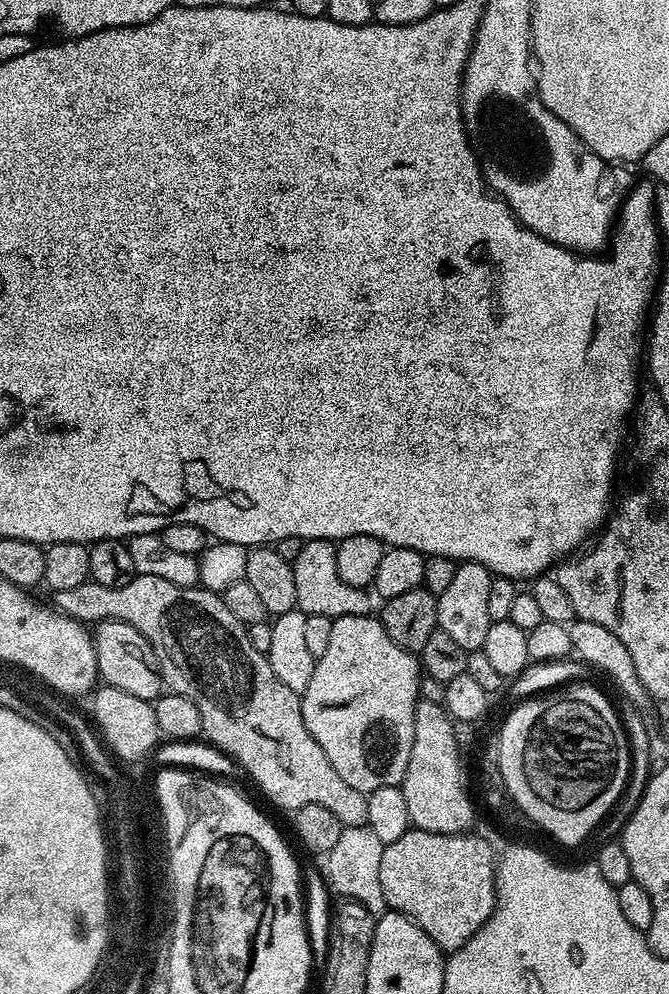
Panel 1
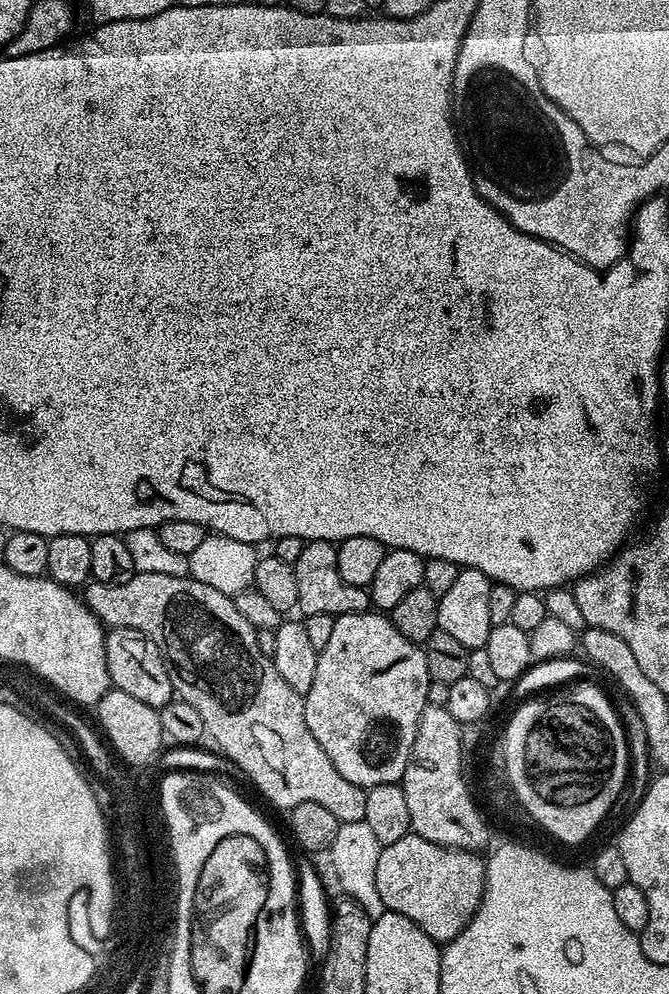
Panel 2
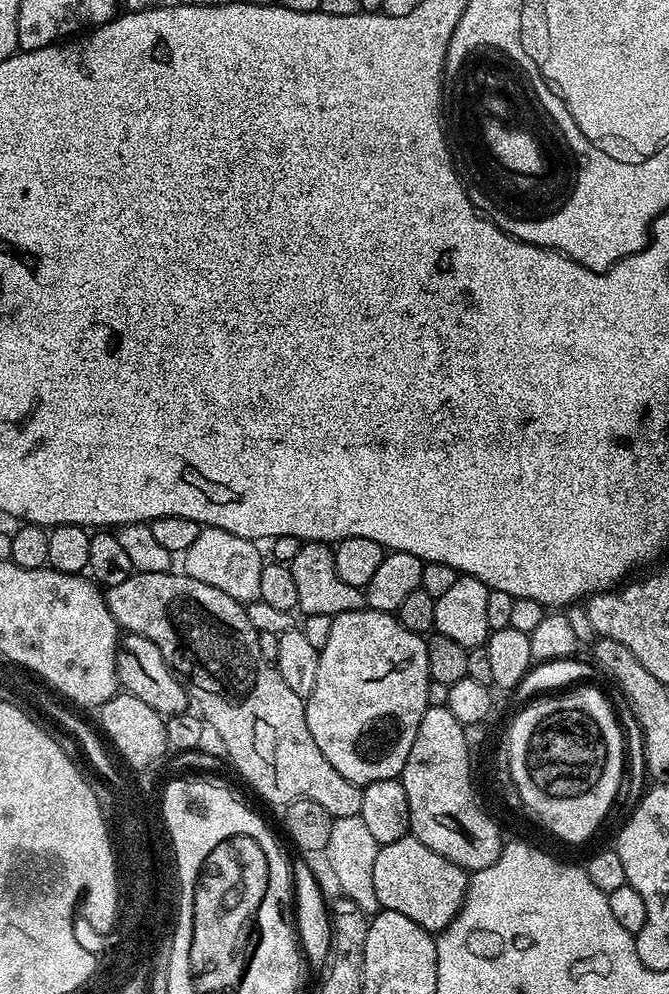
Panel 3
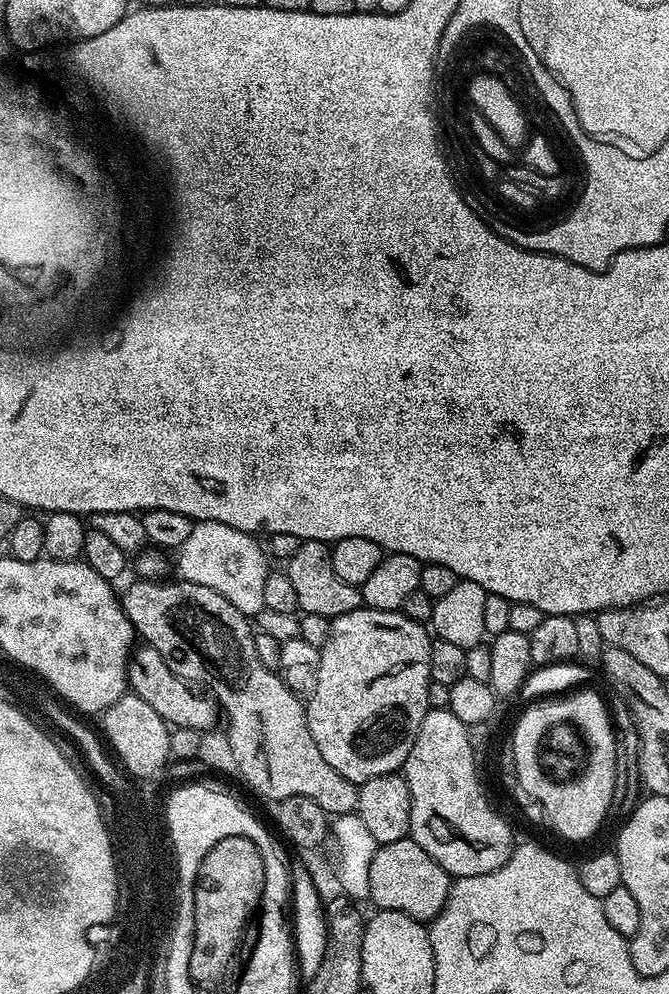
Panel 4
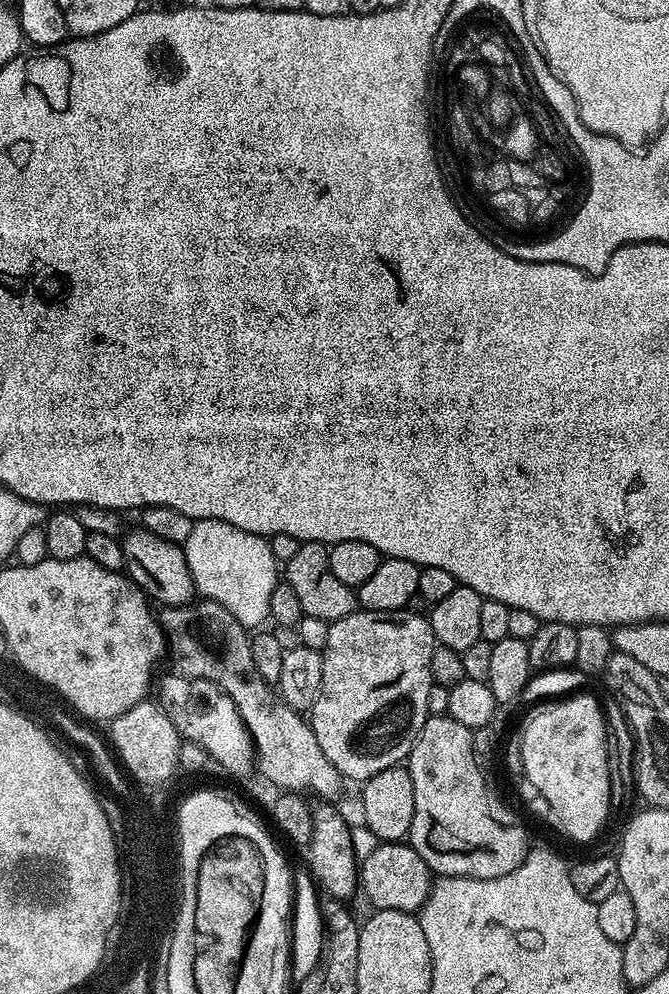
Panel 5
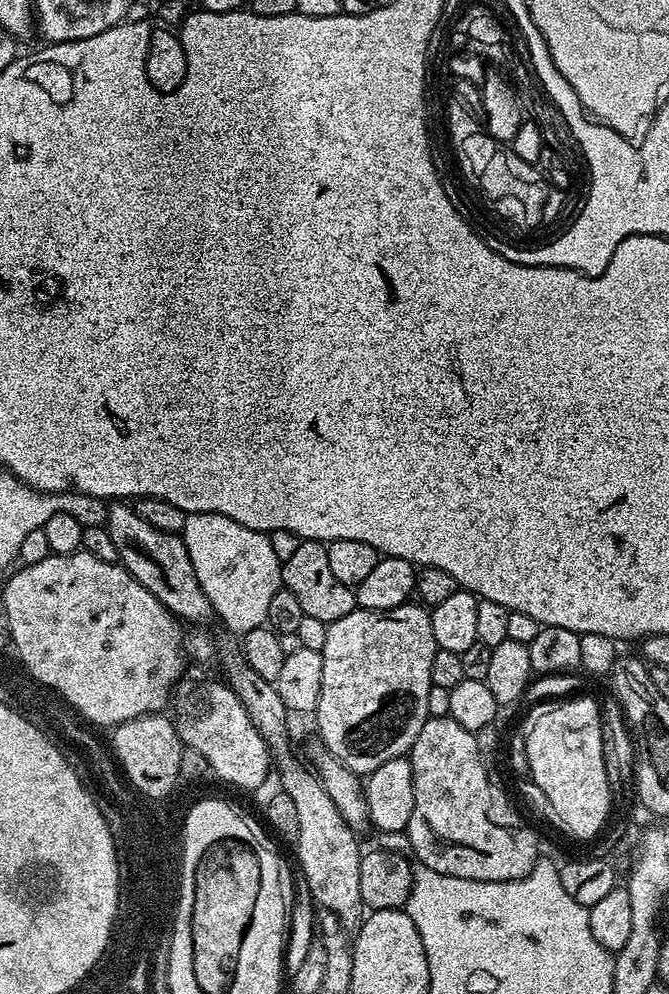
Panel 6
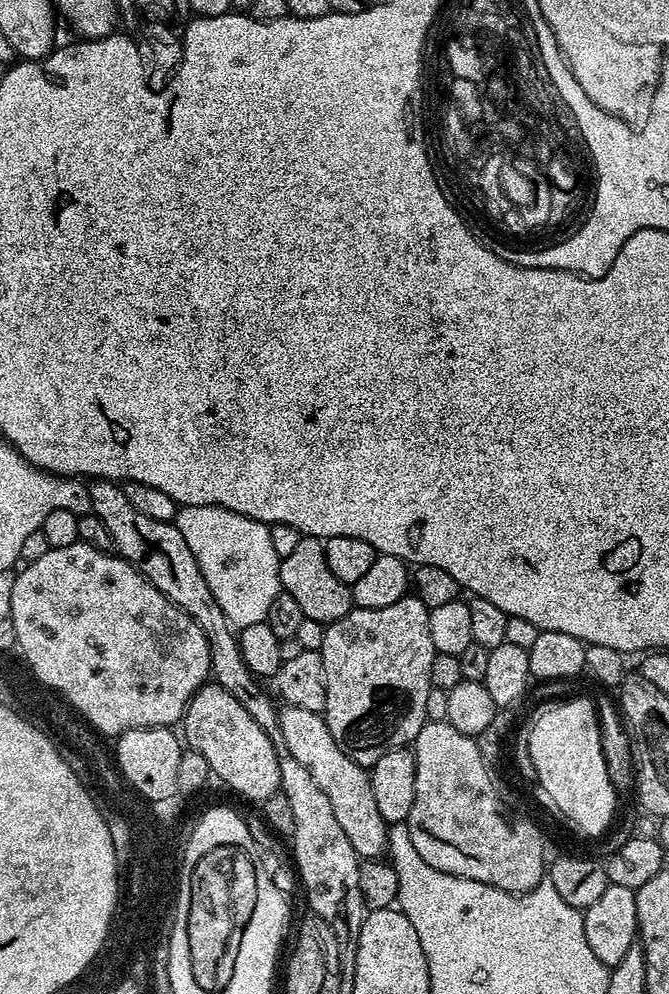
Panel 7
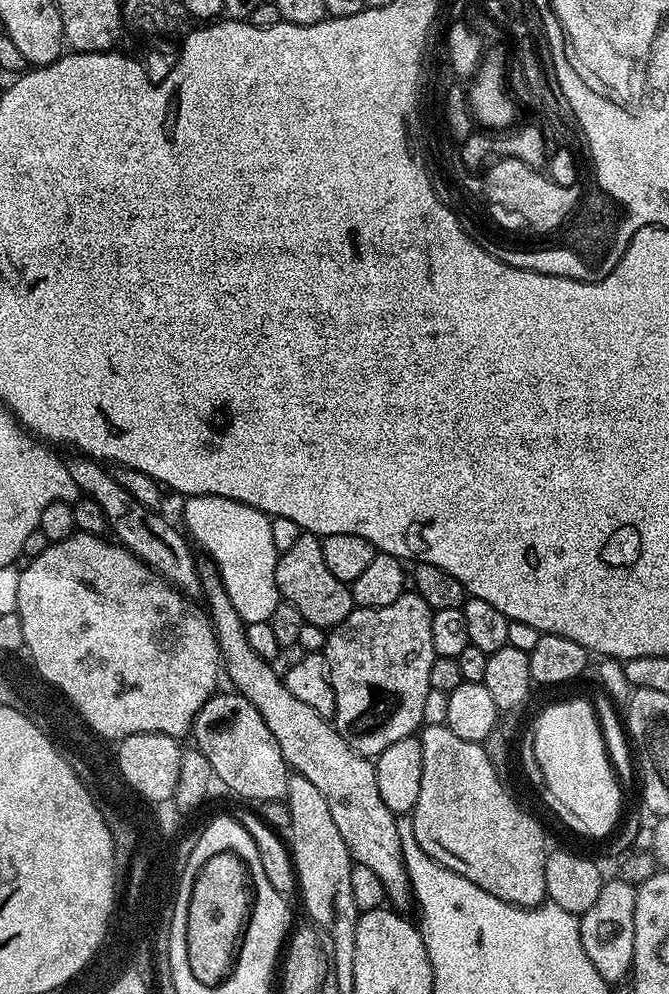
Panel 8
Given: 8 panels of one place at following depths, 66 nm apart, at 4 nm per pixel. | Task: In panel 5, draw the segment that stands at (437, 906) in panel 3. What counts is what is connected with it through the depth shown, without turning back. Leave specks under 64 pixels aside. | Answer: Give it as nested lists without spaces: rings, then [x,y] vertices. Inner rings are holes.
[[[379,843],[373,853],[362,860],[358,868],[358,884],[368,895],[373,909],[398,910],[399,912],[419,913],[428,895],[432,893],[434,873],[414,850],[411,843]]]

